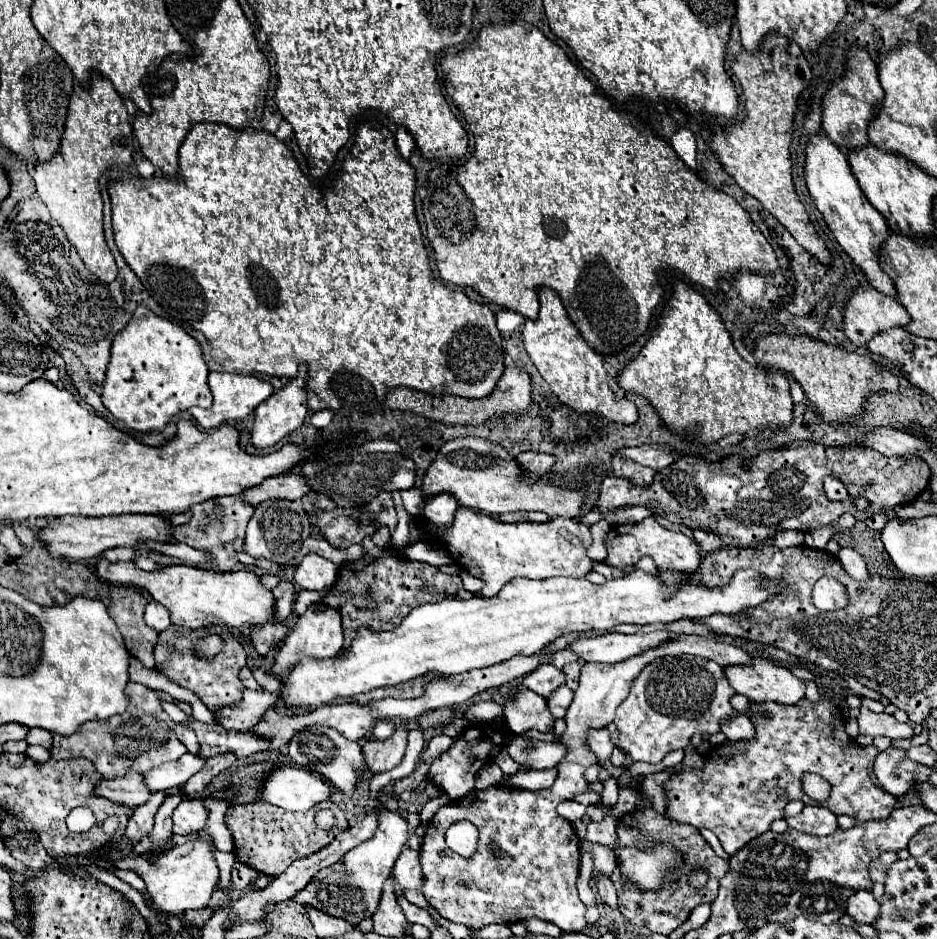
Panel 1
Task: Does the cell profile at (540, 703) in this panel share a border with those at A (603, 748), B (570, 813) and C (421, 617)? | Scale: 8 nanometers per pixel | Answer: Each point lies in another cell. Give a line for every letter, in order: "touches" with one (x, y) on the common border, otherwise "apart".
A: apart
B: apart
C: apart

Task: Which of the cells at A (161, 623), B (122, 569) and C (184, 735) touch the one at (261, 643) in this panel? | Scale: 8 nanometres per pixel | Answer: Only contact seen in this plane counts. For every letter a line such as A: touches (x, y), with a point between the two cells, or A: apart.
A: apart
B: touches (263, 623)
C: apart

